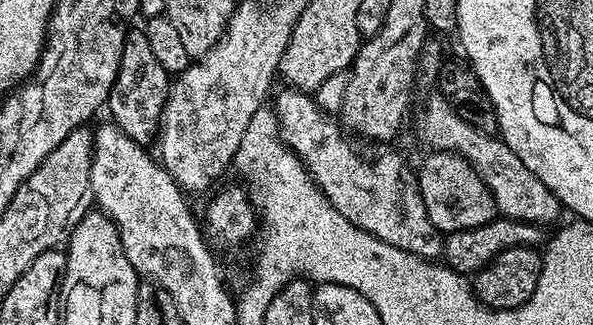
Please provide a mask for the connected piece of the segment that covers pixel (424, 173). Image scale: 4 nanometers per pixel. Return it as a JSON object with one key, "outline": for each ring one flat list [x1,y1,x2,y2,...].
{"outline":[[431,151,422,160,416,175,416,187,422,194,422,201,428,210,428,218,439,232,455,232,476,228,495,219,494,199,488,186,480,179,471,164,457,152]]}

